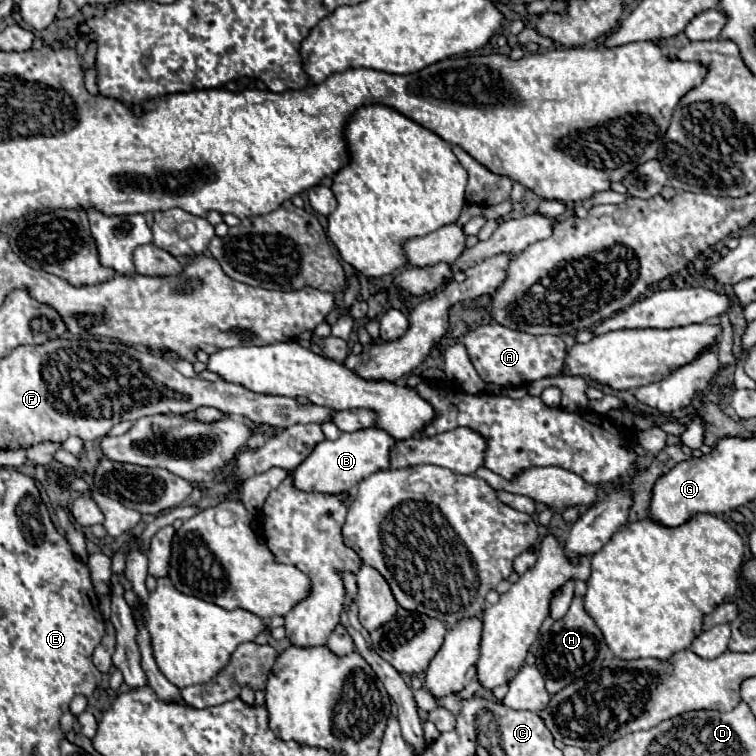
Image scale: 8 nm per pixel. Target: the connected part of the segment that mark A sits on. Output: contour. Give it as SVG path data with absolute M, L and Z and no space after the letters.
M499 323L479 325L477 329L469 331L463 339L463 345L479 377L485 383L499 387L525 387L537 379L561 375L567 357L567 349L561 337L511 331L509 327L503 327Z

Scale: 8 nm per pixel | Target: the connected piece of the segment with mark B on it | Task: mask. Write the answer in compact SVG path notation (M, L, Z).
M367 427L353 433L341 433L335 441L321 441L313 453L293 471L295 487L301 491L319 491L319 493L343 493L355 487L359 481L369 477L379 469L387 469L391 447L395 439L387 435L387 431L379 427Z

